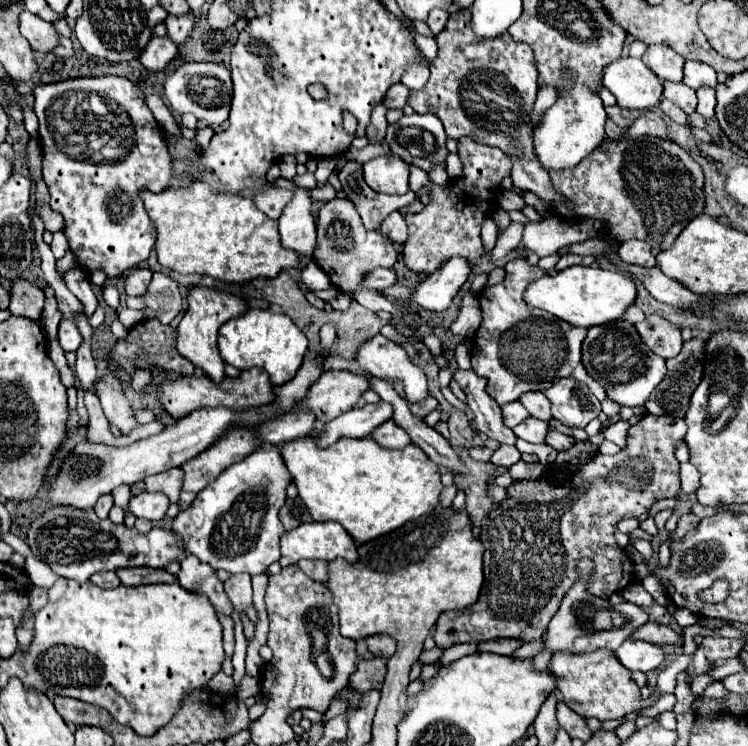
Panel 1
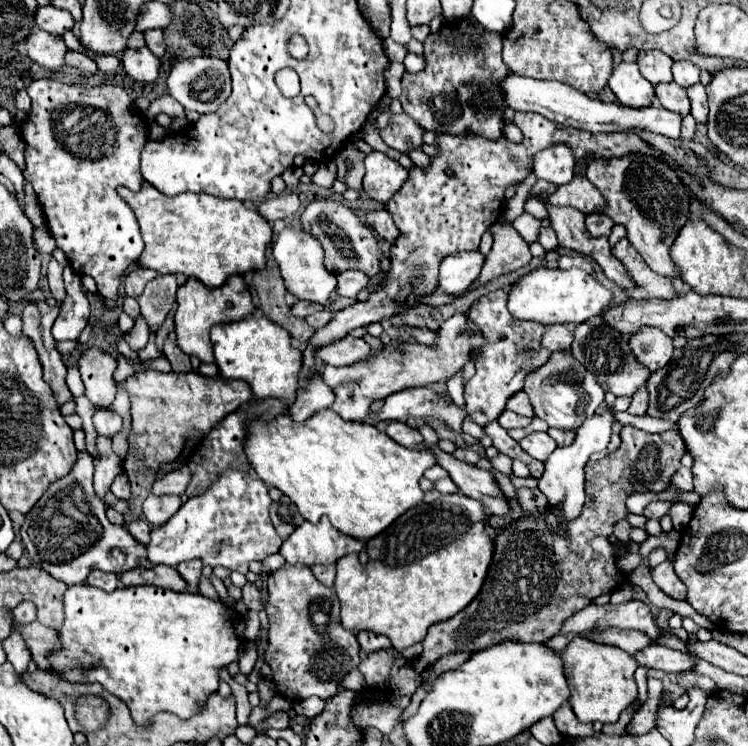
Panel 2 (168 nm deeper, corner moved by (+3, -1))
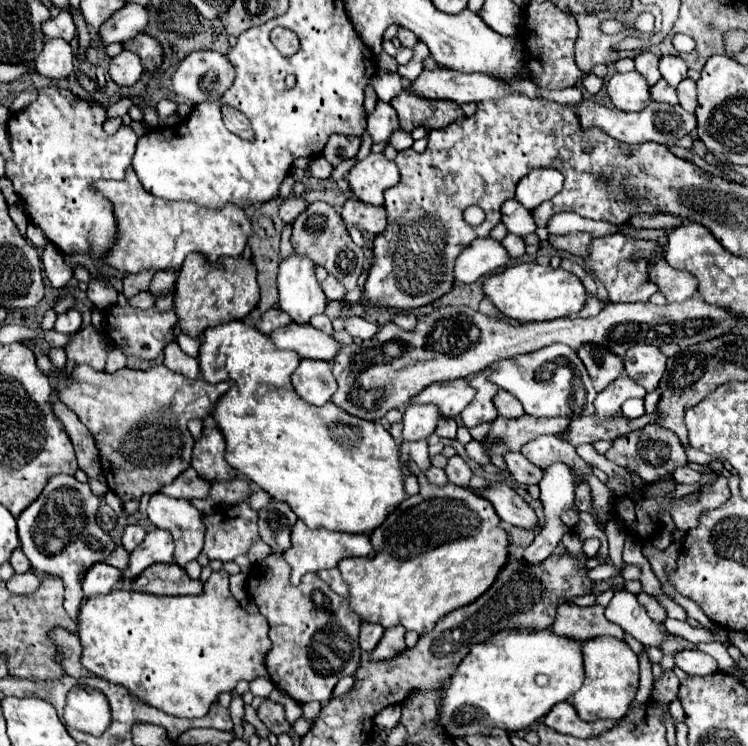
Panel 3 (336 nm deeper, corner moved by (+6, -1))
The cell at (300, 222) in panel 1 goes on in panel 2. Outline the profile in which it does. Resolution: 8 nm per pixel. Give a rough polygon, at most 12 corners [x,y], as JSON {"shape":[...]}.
{"shape":[[301,228],[277,236],[273,258],[289,294],[329,304],[335,274]]}

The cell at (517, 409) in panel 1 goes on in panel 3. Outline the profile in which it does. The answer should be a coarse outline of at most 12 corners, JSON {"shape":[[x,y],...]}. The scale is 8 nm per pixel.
{"shape":[[498,416],[484,442],[488,456],[558,434],[570,418]]}

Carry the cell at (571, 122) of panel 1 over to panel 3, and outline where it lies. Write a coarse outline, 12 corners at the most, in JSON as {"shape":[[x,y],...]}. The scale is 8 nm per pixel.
{"shape":[[534,168],[518,182],[516,200],[534,210],[562,190],[562,172]]}

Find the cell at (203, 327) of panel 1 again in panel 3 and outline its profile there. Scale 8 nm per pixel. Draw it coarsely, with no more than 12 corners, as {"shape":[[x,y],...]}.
{"shape":[[186,256],[174,312],[184,334],[244,320],[260,300],[246,258]]}

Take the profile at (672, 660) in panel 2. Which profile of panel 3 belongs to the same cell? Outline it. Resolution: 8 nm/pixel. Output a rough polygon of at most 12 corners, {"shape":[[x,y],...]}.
{"shape":[[678,652],[676,666],[690,676],[712,674],[716,660],[704,652]]}

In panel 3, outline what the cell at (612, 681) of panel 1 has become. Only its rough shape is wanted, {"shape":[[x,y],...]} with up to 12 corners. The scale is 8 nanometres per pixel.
{"shape":[[616,638],[582,644],[572,696],[584,722],[620,720],[638,690],[638,656]]}

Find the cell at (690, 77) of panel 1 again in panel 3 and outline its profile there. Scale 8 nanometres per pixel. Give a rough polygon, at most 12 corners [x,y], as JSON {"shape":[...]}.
{"shape":[[662,56],[660,74],[670,86],[688,78],[680,56]]}

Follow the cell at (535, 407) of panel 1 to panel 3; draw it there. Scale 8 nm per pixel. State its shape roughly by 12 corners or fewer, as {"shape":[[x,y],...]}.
{"shape":[[500,390],[494,398],[500,416],[518,418],[520,402]]}

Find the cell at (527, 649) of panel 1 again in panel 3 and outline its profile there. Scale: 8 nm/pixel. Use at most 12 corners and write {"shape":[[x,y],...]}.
{"shape":[[560,604],[550,630],[576,642],[624,640],[598,604]]}

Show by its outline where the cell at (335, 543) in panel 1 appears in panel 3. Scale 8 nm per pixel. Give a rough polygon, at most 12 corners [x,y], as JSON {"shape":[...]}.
{"shape":[[294,524],[284,560],[298,584],[350,556],[372,558],[368,536]]}

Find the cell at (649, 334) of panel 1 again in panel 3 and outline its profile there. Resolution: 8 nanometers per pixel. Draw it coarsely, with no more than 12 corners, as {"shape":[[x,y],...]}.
{"shape":[[634,344],[622,358],[626,374],[656,390],[666,356],[658,346]]}

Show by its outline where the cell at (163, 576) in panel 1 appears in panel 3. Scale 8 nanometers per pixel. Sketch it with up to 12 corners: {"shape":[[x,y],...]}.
{"shape":[[152,564],[142,572],[144,592],[158,596],[202,594],[178,564]]}

